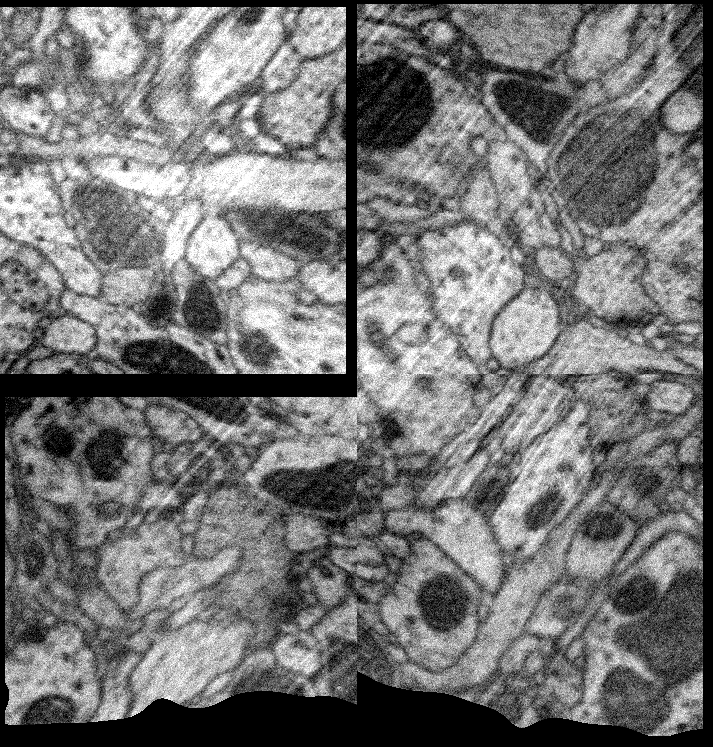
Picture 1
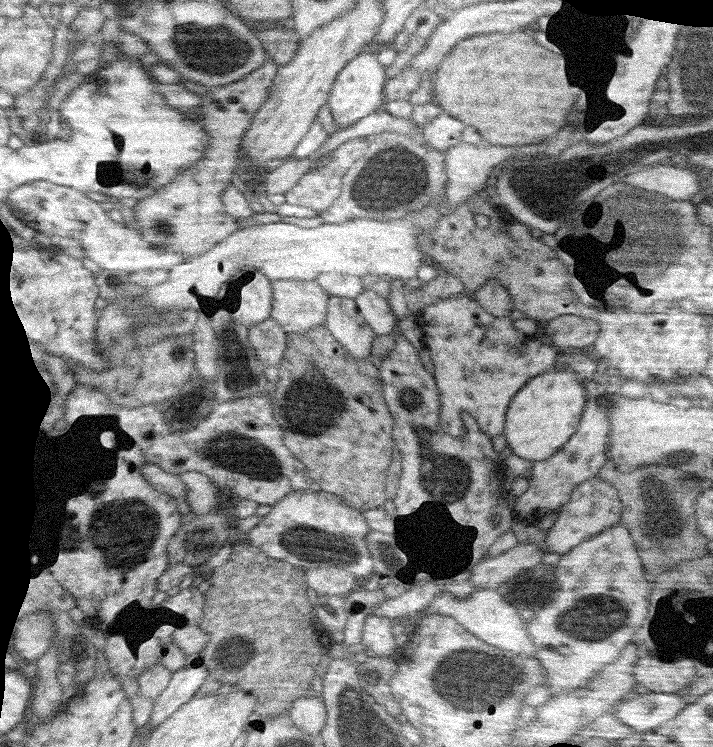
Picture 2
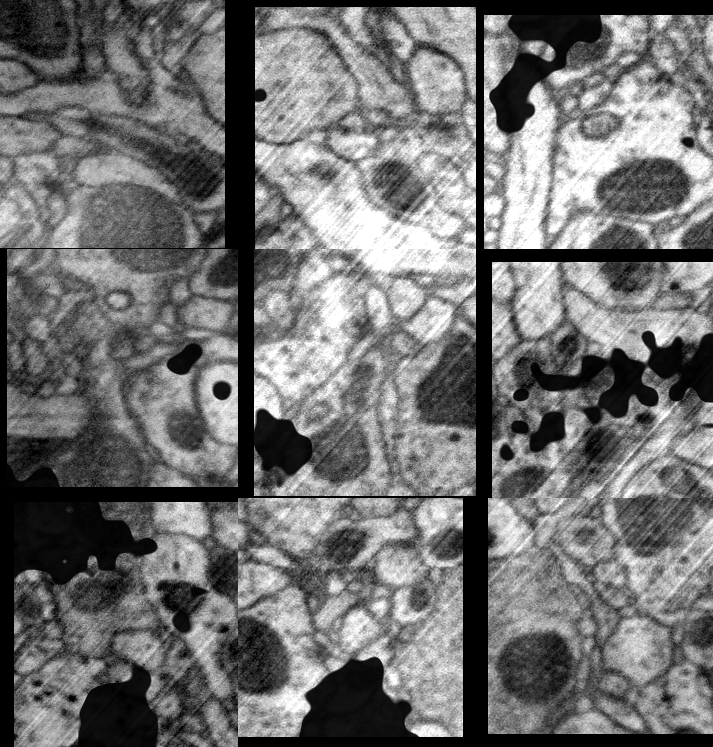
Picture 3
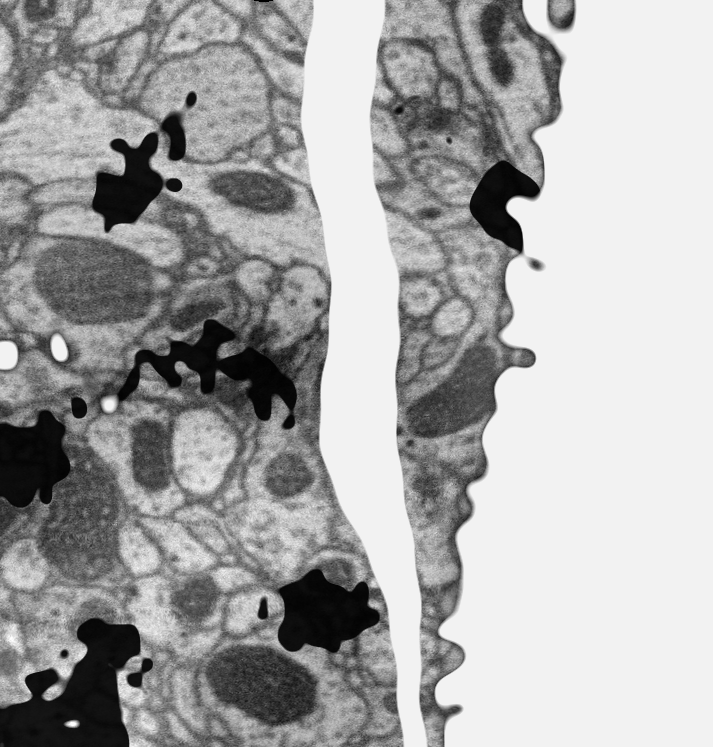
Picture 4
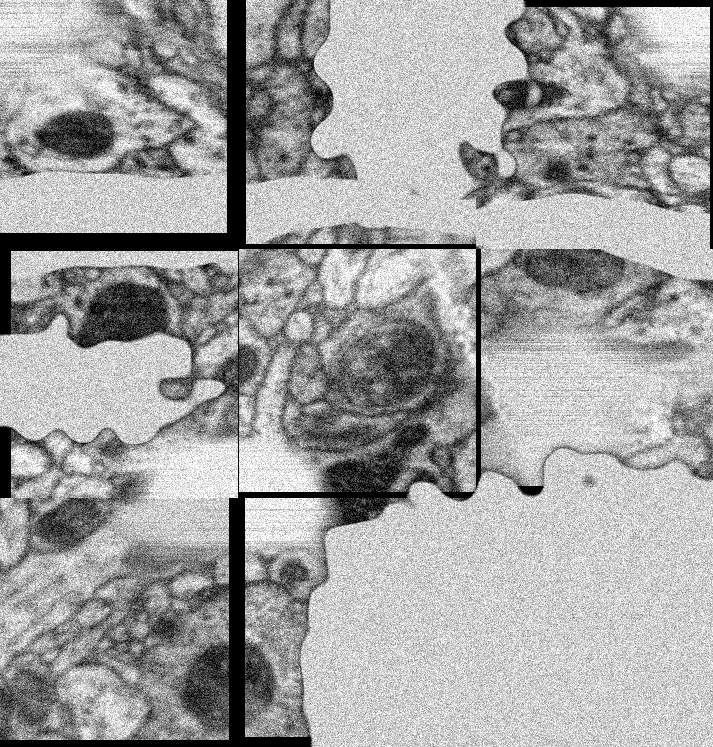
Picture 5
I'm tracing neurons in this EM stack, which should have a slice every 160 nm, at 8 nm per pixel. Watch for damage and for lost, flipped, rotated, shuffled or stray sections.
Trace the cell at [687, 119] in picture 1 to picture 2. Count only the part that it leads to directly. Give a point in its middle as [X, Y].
[670, 179]

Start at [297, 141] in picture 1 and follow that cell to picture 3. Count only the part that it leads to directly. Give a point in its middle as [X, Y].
[452, 195]

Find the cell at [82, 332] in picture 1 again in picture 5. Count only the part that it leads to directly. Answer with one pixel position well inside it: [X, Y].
[23, 461]

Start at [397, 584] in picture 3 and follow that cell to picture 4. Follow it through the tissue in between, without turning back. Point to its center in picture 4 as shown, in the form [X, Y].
[427, 515]

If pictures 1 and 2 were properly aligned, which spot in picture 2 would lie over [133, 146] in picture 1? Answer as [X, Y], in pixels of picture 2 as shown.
[160, 227]

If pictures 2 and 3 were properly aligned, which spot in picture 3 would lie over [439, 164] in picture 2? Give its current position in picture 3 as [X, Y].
[341, 166]

